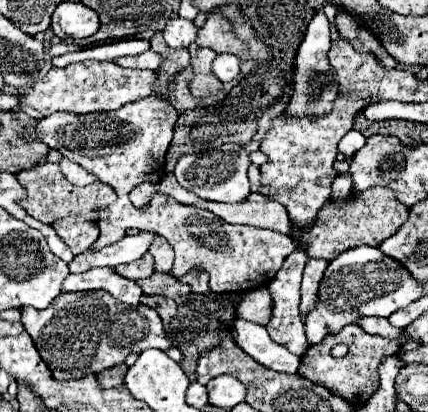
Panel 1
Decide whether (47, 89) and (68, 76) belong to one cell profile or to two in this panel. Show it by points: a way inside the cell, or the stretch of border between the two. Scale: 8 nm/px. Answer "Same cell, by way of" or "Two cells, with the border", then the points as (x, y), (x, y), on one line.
Same cell, by way of (61, 83)

